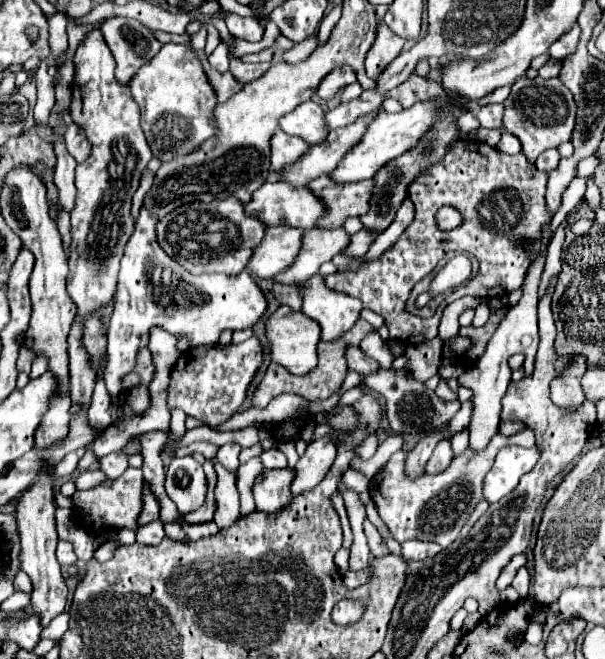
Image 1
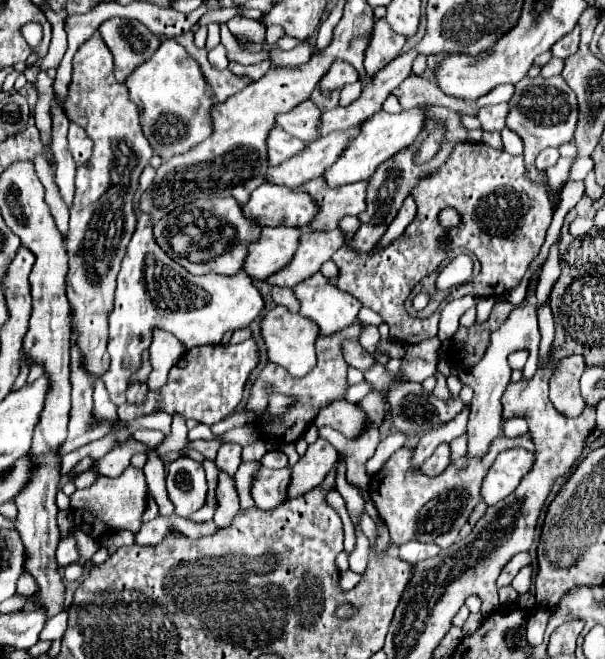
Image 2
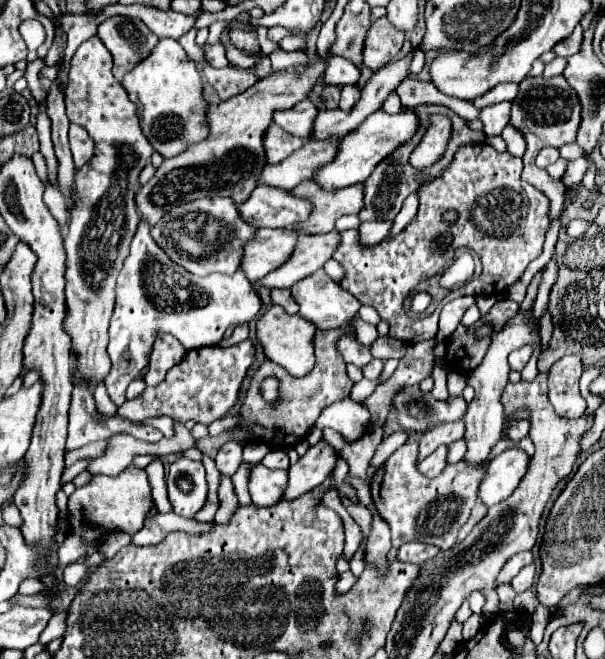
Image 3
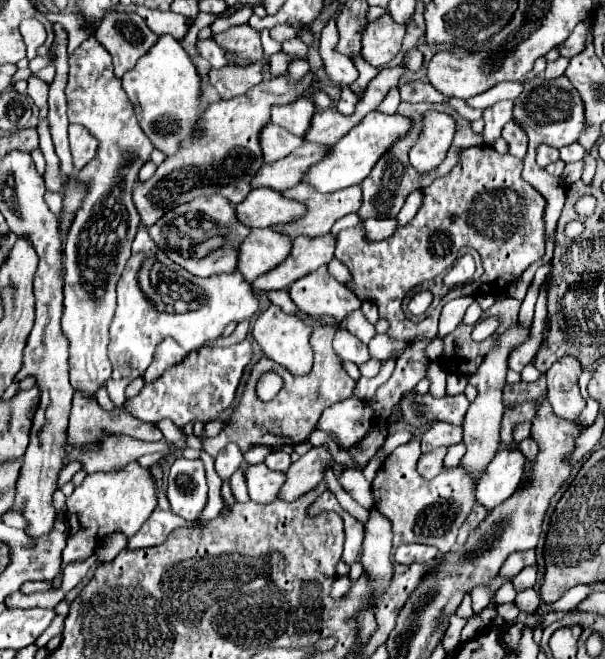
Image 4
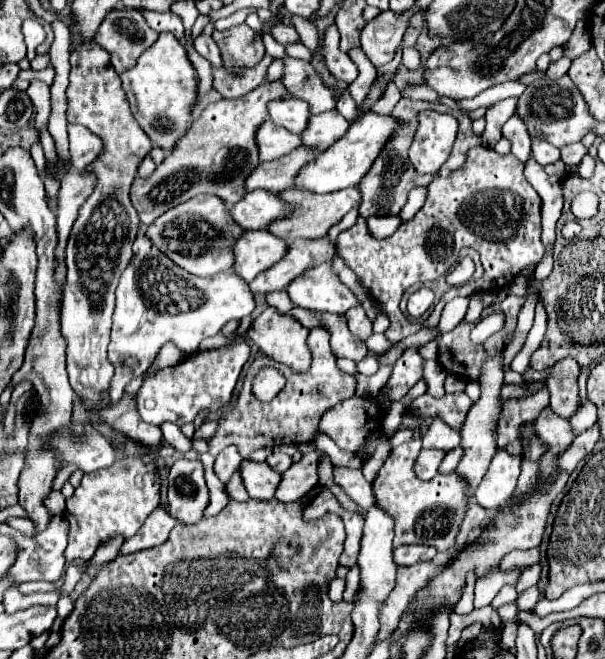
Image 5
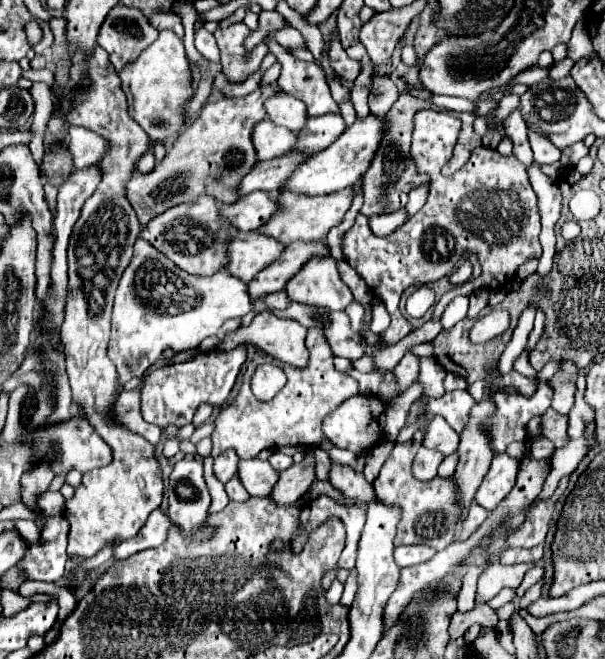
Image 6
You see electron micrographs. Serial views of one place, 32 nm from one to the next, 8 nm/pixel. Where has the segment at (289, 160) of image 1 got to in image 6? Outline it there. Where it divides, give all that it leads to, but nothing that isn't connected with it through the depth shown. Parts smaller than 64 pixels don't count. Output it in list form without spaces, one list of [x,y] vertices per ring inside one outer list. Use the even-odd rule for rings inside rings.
[[[262,120],[254,128],[254,146],[260,160],[272,160],[282,154],[288,154],[296,144],[298,136],[282,126],[276,126],[270,120]]]

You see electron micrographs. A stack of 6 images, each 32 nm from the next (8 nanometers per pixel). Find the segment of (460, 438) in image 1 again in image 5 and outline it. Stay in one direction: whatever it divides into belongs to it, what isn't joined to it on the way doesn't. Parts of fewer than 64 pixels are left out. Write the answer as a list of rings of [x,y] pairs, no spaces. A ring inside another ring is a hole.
[[[460,446],[454,448],[454,450],[450,450],[450,452],[446,454],[446,458],[442,460],[442,470],[440,470],[440,472],[452,472],[452,470],[458,466],[460,458],[462,458],[462,448],[460,448]]]

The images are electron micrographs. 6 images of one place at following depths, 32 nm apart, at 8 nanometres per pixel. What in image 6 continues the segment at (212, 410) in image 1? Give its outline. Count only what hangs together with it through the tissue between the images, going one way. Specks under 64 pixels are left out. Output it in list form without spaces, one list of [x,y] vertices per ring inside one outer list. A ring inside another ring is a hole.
[[[240,344],[228,352],[210,350],[210,352],[202,352],[202,354],[194,356],[188,362],[154,370],[144,380],[144,386],[140,390],[142,418],[160,428],[166,424],[184,426],[184,424],[192,422],[200,404],[210,404],[212,408],[222,408],[230,398],[230,390],[240,374],[242,364],[246,362],[246,356],[248,356],[248,348],[246,348],[246,344]]]

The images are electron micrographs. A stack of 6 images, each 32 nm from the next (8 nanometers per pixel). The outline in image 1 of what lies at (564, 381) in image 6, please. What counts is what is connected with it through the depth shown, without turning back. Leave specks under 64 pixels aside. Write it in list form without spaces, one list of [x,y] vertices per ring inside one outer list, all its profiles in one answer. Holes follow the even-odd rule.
[[[578,356],[570,362],[568,370],[562,372],[562,376],[558,376],[552,382],[552,402],[558,406],[578,406],[580,402],[584,402],[586,394],[582,390],[580,378],[584,376],[584,372],[588,370],[586,358]]]

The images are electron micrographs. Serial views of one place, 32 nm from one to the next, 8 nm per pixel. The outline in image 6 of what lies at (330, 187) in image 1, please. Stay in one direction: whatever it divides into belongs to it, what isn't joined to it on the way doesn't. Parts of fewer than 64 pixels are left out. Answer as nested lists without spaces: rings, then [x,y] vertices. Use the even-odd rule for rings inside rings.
[[[352,188],[324,196],[308,196],[284,190],[278,194],[278,202],[282,202],[282,214],[270,218],[270,222],[262,228],[262,234],[270,234],[272,238],[278,238],[284,244],[290,244],[294,240],[304,240],[304,242],[324,240],[328,230],[342,222],[342,216],[350,210],[354,196],[356,192]]]

